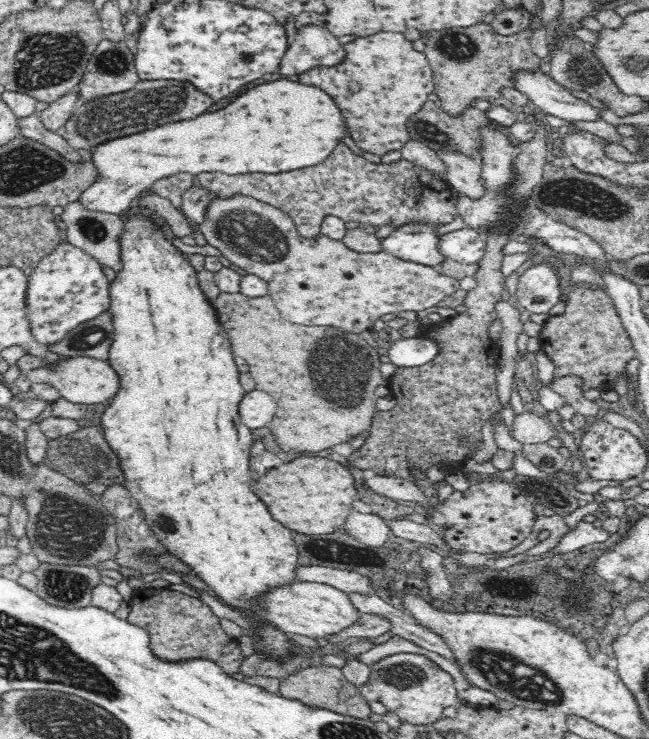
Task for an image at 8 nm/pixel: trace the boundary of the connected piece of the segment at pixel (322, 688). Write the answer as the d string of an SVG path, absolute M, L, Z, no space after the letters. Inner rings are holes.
M324 664L305 666L296 673L283 678L278 692L290 700L299 700L310 707L328 709L344 716L358 719L368 719L372 716L368 701L359 692L359 688L348 682L341 668L338 667Z

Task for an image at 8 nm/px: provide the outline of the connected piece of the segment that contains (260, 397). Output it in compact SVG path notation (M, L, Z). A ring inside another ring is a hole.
M252 390L252 392L244 395L238 410L241 421L246 427L252 429L262 428L272 420L272 416L276 412L276 402L266 392Z

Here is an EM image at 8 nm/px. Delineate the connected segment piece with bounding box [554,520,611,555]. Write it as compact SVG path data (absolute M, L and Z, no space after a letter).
M580 520L576 528L573 528L572 532L568 532L568 534L562 538L554 553L556 553L556 555L568 554L585 546L605 542L610 536L611 534L606 532L605 529L602 529L602 527L598 528L590 522Z

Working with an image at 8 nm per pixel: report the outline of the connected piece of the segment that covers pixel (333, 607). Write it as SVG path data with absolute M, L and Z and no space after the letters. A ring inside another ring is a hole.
M299 581L295 584L274 586L264 597L259 597L257 614L268 623L280 627L282 631L302 634L310 638L326 638L346 630L348 626L356 625L361 618L361 612L355 608L344 591L328 584Z

